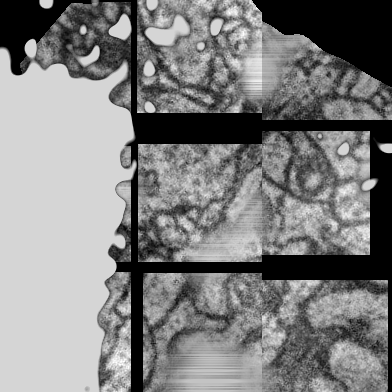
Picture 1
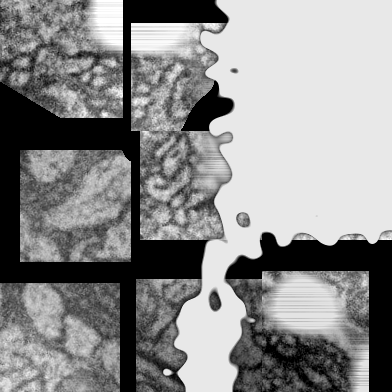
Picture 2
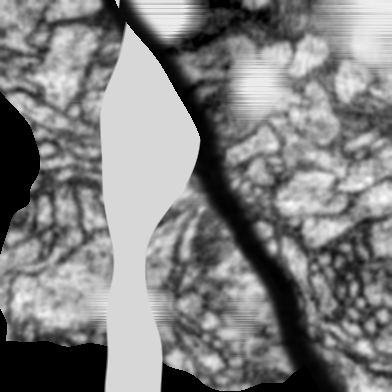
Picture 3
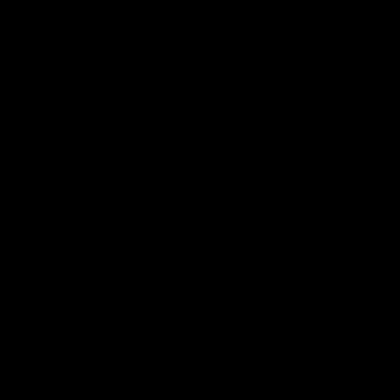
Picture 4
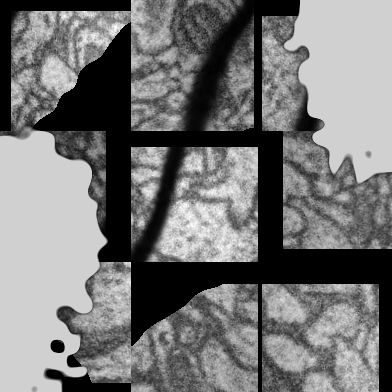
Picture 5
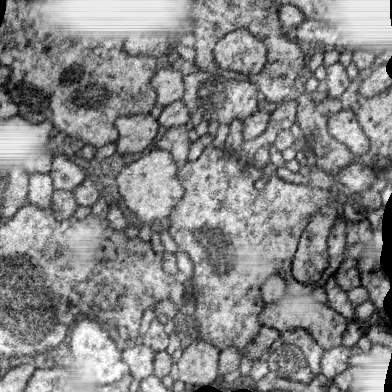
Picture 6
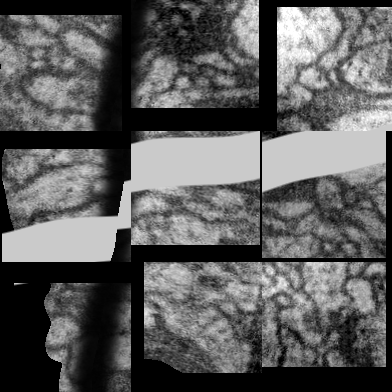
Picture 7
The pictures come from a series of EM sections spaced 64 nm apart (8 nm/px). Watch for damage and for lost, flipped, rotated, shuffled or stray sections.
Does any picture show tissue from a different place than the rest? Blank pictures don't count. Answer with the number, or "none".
6

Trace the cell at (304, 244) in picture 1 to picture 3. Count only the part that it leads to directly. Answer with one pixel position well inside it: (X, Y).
(230, 56)

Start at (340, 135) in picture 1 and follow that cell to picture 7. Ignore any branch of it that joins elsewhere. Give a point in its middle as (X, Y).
(323, 271)

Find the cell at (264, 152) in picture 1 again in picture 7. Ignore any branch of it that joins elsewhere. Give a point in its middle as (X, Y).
(295, 251)

